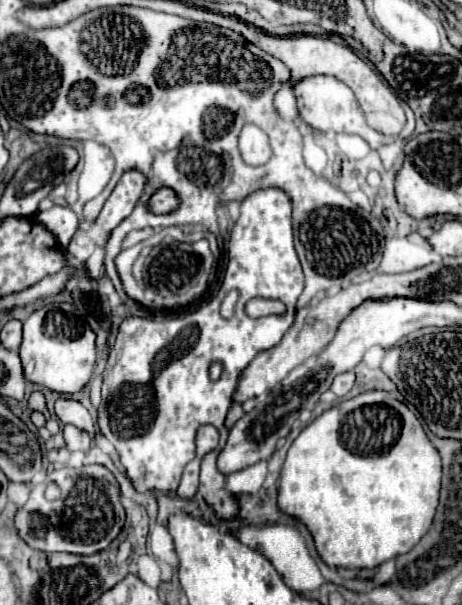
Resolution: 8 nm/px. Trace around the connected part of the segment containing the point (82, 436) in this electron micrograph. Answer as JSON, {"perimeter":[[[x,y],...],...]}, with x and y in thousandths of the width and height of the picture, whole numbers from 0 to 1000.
{"perimeter":[[[139,702],[139,726],[143,726],[143,739],[152,745],[186,745],[195,742],[195,722],[190,716],[165,709],[160,702]]]}

